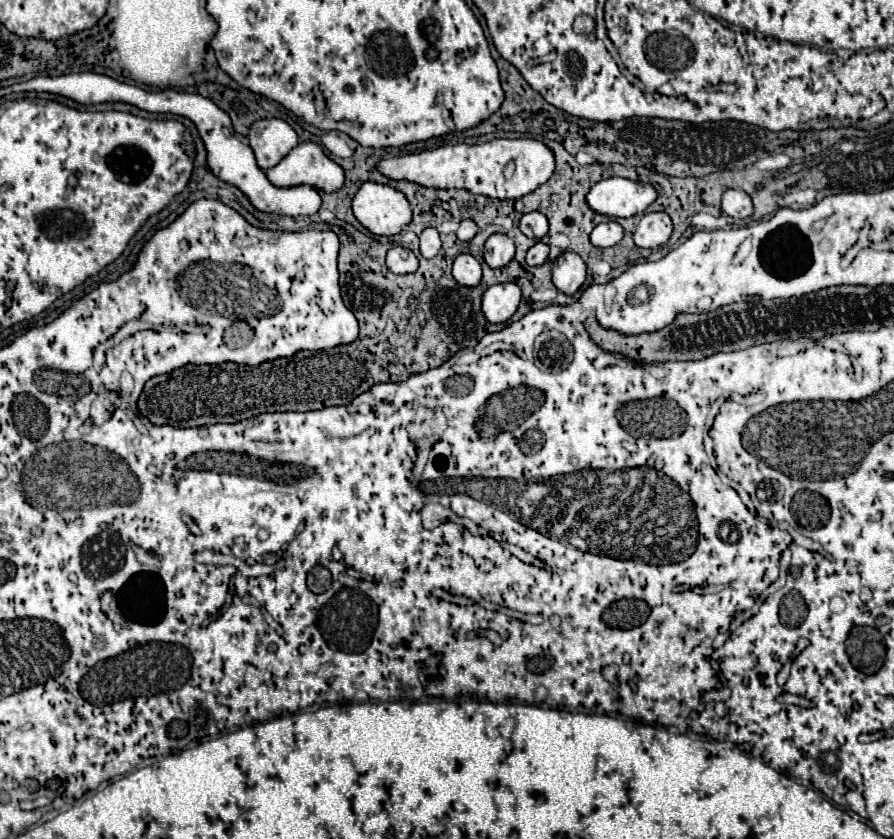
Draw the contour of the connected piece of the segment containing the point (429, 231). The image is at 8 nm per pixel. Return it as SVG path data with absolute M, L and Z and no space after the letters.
M426 228L420 234L420 254L424 258L434 258L440 252L440 238L436 228Z

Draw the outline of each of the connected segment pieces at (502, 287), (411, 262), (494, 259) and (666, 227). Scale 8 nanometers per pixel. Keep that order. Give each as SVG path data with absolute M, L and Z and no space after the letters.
M514 282L494 284L482 296L482 310L490 324L502 324L512 318L520 304L520 288Z
M390 248L388 256L386 256L386 266L394 272L394 274L412 274L416 268L418 268L418 258L414 256L412 250L406 250L406 248Z
M492 234L484 246L484 262L490 268L504 268L514 260L514 242L506 234Z
M666 212L646 214L634 232L634 242L638 248L658 248L666 244L672 234L672 220Z

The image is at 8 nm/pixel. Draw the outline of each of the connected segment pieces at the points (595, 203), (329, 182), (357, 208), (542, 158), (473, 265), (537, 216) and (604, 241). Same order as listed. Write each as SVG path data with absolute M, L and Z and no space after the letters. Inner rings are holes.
M606 178L590 188L586 200L596 214L628 218L644 212L656 196L658 194L650 184L632 182L626 178Z
M314 142L298 144L274 168L266 170L274 186L312 186L320 192L336 192L344 184L344 170L332 162Z
M364 182L352 202L354 216L374 236L394 236L412 220L406 196L390 186Z
M496 138L478 146L468 146L468 144L440 146L436 150L426 150L420 154L386 158L378 164L378 170L390 180L408 180L426 188L438 188L438 190L466 188L472 194L482 194L488 198L516 200L534 192L544 182L548 182L548 178L554 172L554 154L548 146L544 146L538 140ZM508 162L514 162L516 172L512 174L512 178L506 180L502 168Z
M460 254L454 260L454 268L452 268L452 276L456 278L456 282L460 282L462 286L474 288L480 284L482 280L482 266L480 262L470 256L470 254Z
M528 212L520 218L520 230L524 236L540 240L548 234L548 220L542 212Z
M604 222L598 224L592 234L590 234L590 242L598 248L608 248L608 246L616 246L624 236L624 230L618 222Z

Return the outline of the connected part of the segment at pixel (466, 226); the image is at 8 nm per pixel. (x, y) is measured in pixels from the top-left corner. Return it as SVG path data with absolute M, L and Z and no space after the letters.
M462 220L456 236L458 236L458 240L462 240L462 242L470 242L470 240L476 236L476 232L478 232L478 226L476 226L472 220Z

